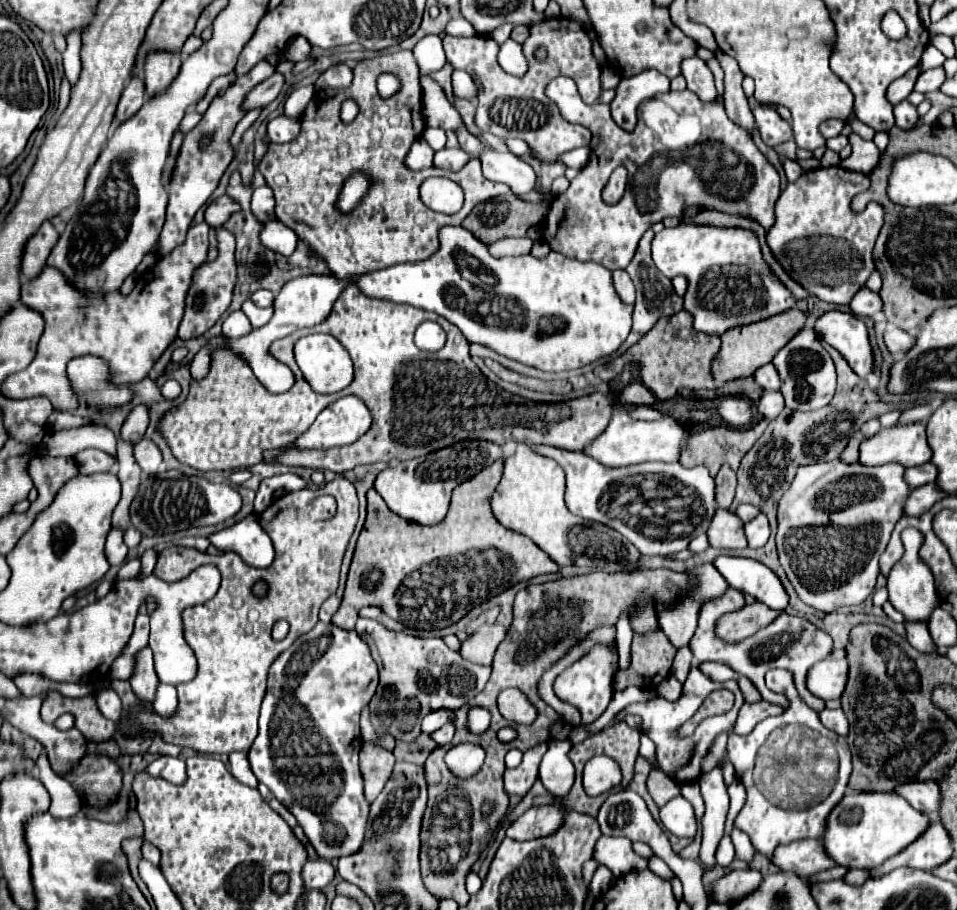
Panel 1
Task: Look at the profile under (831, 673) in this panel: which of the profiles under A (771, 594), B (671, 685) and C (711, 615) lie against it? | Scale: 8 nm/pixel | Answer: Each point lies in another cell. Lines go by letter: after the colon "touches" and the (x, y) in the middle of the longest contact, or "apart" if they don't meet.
A: apart
B: apart
C: touches (806, 683)

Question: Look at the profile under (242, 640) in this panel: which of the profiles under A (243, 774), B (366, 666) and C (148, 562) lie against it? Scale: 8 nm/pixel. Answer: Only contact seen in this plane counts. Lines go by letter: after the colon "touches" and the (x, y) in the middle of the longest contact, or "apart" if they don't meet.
A: touches (238, 751)
B: touches (266, 682)
C: touches (156, 561)

